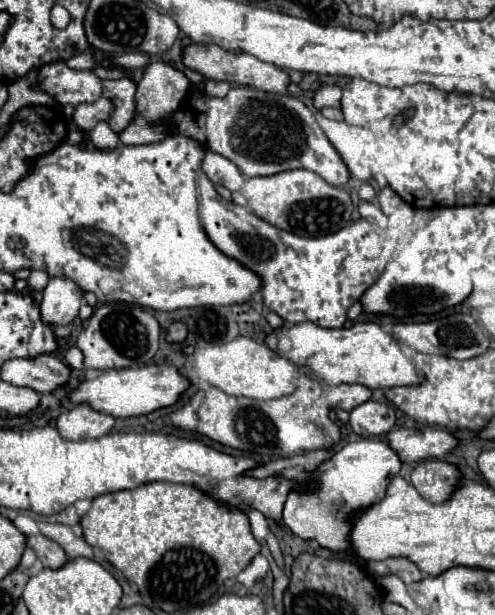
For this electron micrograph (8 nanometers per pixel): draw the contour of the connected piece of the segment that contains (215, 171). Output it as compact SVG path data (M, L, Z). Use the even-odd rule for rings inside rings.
M206 152L204 160L200 164L200 170L210 178L212 184L222 184L228 190L240 190L244 184L242 172L224 156L216 152Z

